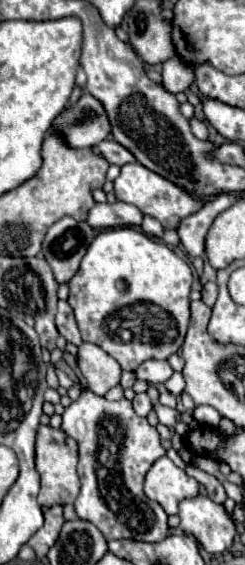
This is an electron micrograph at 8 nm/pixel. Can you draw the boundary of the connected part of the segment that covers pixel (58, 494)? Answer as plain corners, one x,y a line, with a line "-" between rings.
40,425
38,437
36,437
36,469
42,477
42,487
40,487
40,495
38,495
38,503
42,507
74,503
74,499
78,497
78,491
80,491
80,479
76,475
76,465
78,465
76,441
66,437
66,433
62,429
52,429
50,425

